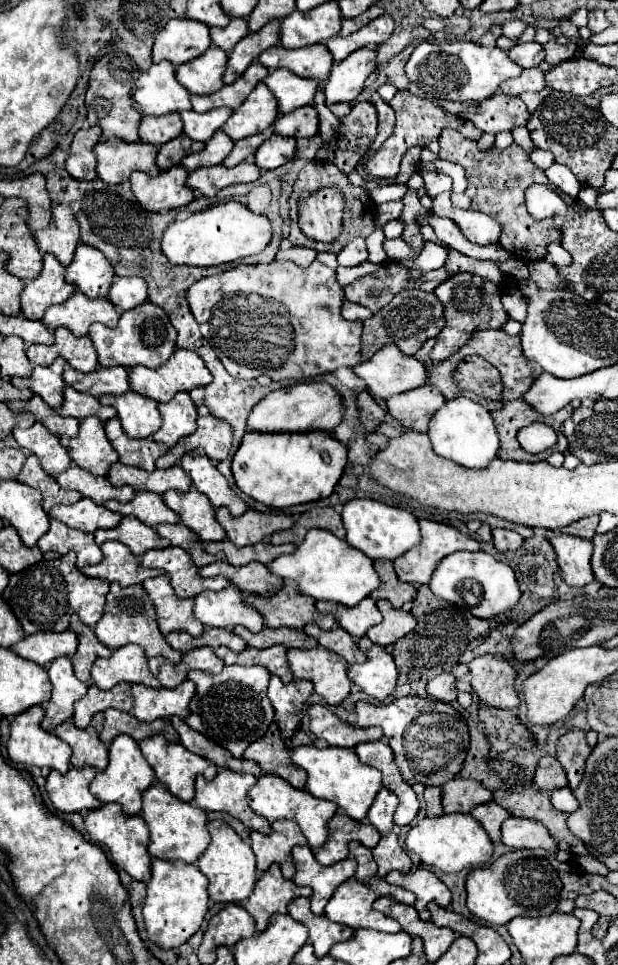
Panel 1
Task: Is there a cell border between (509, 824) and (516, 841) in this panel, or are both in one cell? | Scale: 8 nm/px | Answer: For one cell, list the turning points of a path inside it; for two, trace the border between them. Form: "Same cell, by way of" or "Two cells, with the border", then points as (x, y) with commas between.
Same cell, by way of (513, 833)

